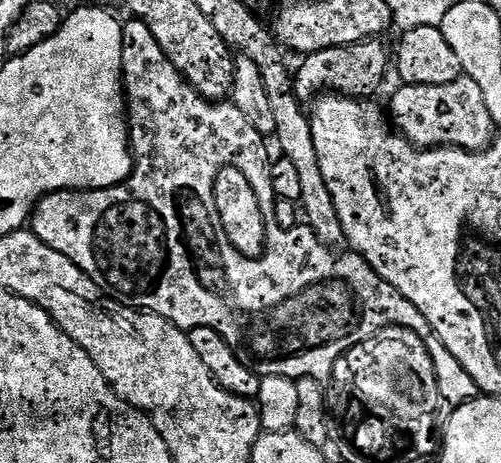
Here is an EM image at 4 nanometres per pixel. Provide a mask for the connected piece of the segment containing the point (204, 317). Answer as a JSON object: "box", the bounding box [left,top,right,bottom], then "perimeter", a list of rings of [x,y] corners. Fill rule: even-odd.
{"box":[29,19,481,410],"perimeter":[[[131,19],[131,20],[128,20],[128,21],[127,21],[127,22],[126,22],[126,24],[124,24],[124,27],[123,27],[123,88],[124,88],[124,90],[125,90],[125,113],[126,113],[126,116],[127,116],[127,117],[128,117],[128,118],[129,118],[129,140],[130,140],[130,142],[131,142],[131,156],[132,156],[132,158],[133,158],[133,168],[132,168],[132,171],[131,171],[131,173],[130,173],[130,174],[129,174],[129,176],[128,176],[128,177],[127,177],[127,180],[125,180],[125,181],[122,181],[122,183],[121,183],[121,184],[119,184],[119,185],[114,185],[114,186],[113,186],[113,187],[109,187],[109,188],[108,188],[108,189],[62,189],[62,190],[61,190],[61,191],[57,191],[57,192],[56,192],[56,193],[51,193],[51,194],[49,194],[49,195],[48,195],[48,196],[47,196],[47,197],[42,197],[42,199],[41,199],[41,200],[39,200],[39,201],[38,201],[38,202],[37,202],[37,203],[36,203],[36,204],[35,204],[35,211],[34,211],[34,213],[32,213],[32,214],[31,214],[31,216],[30,216],[30,218],[29,218],[29,229],[30,229],[30,232],[33,232],[33,233],[35,233],[35,234],[36,234],[36,235],[37,235],[37,239],[41,239],[41,243],[45,243],[45,244],[46,244],[46,245],[48,245],[48,246],[49,246],[49,247],[53,247],[53,251],[61,251],[61,255],[65,255],[65,256],[66,256],[66,257],[68,257],[68,258],[69,258],[69,260],[71,260],[71,261],[72,261],[72,262],[73,262],[73,263],[77,263],[77,267],[81,267],[81,271],[85,271],[85,272],[86,272],[86,273],[88,273],[88,274],[89,274],[89,276],[91,276],[91,278],[92,278],[92,279],[93,279],[93,280],[94,280],[94,281],[96,281],[96,282],[97,282],[97,284],[99,284],[99,288],[100,288],[100,289],[102,289],[102,290],[104,290],[104,291],[106,291],[106,292],[107,292],[107,293],[108,293],[108,294],[111,294],[111,295],[114,295],[114,296],[115,296],[115,297],[116,297],[116,298],[119,298],[119,299],[122,299],[122,300],[123,300],[123,301],[124,301],[124,302],[126,302],[126,304],[128,304],[128,305],[130,305],[130,306],[131,306],[131,308],[133,308],[133,309],[141,309],[141,310],[143,310],[143,312],[145,312],[145,313],[156,313],[156,314],[157,314],[157,316],[158,316],[158,317],[164,317],[164,319],[165,319],[165,320],[167,320],[167,321],[171,321],[171,322],[173,322],[173,323],[174,323],[174,325],[175,325],[175,326],[176,326],[176,327],[178,327],[178,329],[182,329],[182,330],[184,330],[184,331],[190,331],[190,330],[193,330],[193,329],[196,329],[196,328],[197,328],[197,327],[209,327],[209,328],[210,328],[210,329],[212,329],[212,330],[213,330],[213,331],[217,331],[217,332],[218,332],[218,333],[220,333],[220,334],[221,334],[221,336],[222,336],[222,337],[223,337],[223,338],[225,338],[225,340],[227,340],[227,342],[228,342],[228,343],[229,343],[229,344],[231,344],[231,347],[232,347],[232,349],[234,349],[234,351],[235,351],[235,353],[236,353],[236,354],[238,354],[238,356],[239,356],[239,357],[240,357],[240,359],[242,359],[242,361],[244,361],[244,362],[245,362],[245,363],[246,363],[246,365],[247,365],[247,366],[249,366],[249,368],[250,368],[250,369],[251,369],[251,370],[252,370],[252,371],[254,371],[254,372],[255,372],[255,373],[257,373],[257,374],[259,374],[259,376],[260,376],[260,378],[264,378],[264,377],[272,377],[272,376],[273,376],[273,375],[281,375],[281,376],[282,376],[282,377],[287,377],[287,378],[289,378],[289,380],[291,380],[291,381],[294,381],[294,382],[297,382],[297,381],[300,381],[300,380],[301,380],[301,378],[302,378],[302,377],[309,377],[309,378],[311,378],[311,379],[317,379],[317,380],[318,380],[318,381],[322,381],[322,382],[324,382],[324,383],[327,383],[327,382],[330,382],[330,381],[329,381],[329,379],[330,379],[330,377],[331,377],[331,372],[333,372],[333,371],[334,371],[334,369],[335,369],[335,364],[337,364],[337,363],[338,363],[338,361],[339,361],[339,364],[340,364],[340,361],[341,361],[341,358],[342,358],[342,357],[343,357],[343,356],[344,356],[344,355],[345,355],[345,354],[346,354],[346,353],[348,353],[348,351],[349,351],[349,350],[350,350],[350,349],[352,349],[352,348],[353,348],[353,346],[355,346],[355,345],[360,345],[360,343],[362,343],[362,342],[363,342],[363,341],[364,341],[364,340],[365,340],[365,339],[369,339],[369,338],[370,338],[370,337],[374,337],[374,336],[376,336],[376,334],[378,334],[378,333],[379,333],[379,332],[380,332],[380,331],[387,331],[387,330],[390,330],[390,329],[387,329],[387,328],[389,328],[389,327],[390,327],[390,325],[399,325],[399,326],[398,326],[398,327],[402,327],[402,328],[403,328],[403,329],[412,329],[412,331],[414,331],[414,332],[415,332],[415,334],[417,334],[417,336],[418,336],[418,337],[419,337],[419,338],[421,338],[421,339],[422,339],[422,341],[423,341],[423,342],[424,342],[424,343],[425,343],[425,347],[426,347],[426,348],[427,348],[427,350],[428,350],[428,351],[429,351],[429,355],[430,355],[430,356],[431,356],[431,358],[432,358],[432,359],[433,359],[433,367],[434,367],[434,368],[435,368],[435,370],[436,370],[436,371],[437,371],[437,387],[438,387],[438,388],[439,388],[439,400],[440,400],[440,402],[442,402],[442,404],[443,404],[443,405],[444,405],[444,406],[446,406],[446,408],[447,408],[447,409],[448,409],[448,410],[452,410],[452,409],[456,409],[456,408],[457,408],[457,407],[461,407],[461,406],[462,406],[462,405],[463,405],[463,404],[465,404],[465,403],[466,403],[466,402],[467,402],[467,401],[471,401],[471,400],[473,400],[473,398],[475,398],[475,397],[478,397],[478,396],[480,396],[480,393],[481,393],[481,390],[479,390],[479,388],[478,388],[478,387],[477,387],[477,383],[476,383],[476,382],[475,382],[475,380],[474,380],[474,379],[473,379],[473,375],[469,375],[469,371],[465,371],[465,367],[461,367],[461,363],[459,363],[459,362],[458,362],[458,361],[457,361],[457,358],[456,358],[456,356],[454,356],[454,355],[453,355],[453,351],[449,351],[449,347],[445,347],[445,343],[441,343],[441,339],[440,339],[440,338],[439,338],[439,336],[438,336],[438,335],[437,335],[437,331],[433,331],[433,327],[429,327],[429,319],[425,319],[425,315],[421,315],[421,311],[417,311],[417,307],[413,307],[413,303],[409,303],[409,299],[408,299],[408,298],[407,298],[407,297],[406,297],[406,296],[405,296],[405,295],[401,295],[401,291],[397,291],[397,290],[396,290],[396,289],[395,289],[395,288],[394,288],[394,287],[392,287],[392,285],[390,285],[390,284],[389,284],[389,283],[385,283],[385,279],[381,279],[381,275],[377,275],[377,271],[376,271],[376,270],[375,270],[375,269],[374,269],[374,267],[372,267],[372,266],[371,266],[371,265],[370,265],[370,264],[369,264],[369,263],[368,263],[368,261],[367,261],[367,260],[366,260],[366,259],[365,259],[365,258],[363,258],[363,257],[360,257],[360,256],[359,256],[359,254],[358,254],[358,253],[356,253],[356,252],[354,252],[354,251],[347,251],[347,254],[345,254],[345,255],[344,255],[344,257],[338,257],[338,255],[337,255],[337,254],[335,254],[335,253],[338,253],[338,252],[336,252],[336,250],[335,250],[335,249],[334,249],[334,248],[332,248],[332,246],[329,246],[329,245],[327,245],[327,244],[326,244],[326,242],[324,242],[324,241],[323,241],[323,240],[322,240],[322,238],[320,238],[320,237],[318,237],[318,236],[317,236],[317,234],[316,234],[316,233],[315,233],[315,232],[313,232],[313,231],[312,231],[312,230],[311,230],[311,228],[310,228],[310,227],[298,227],[298,228],[296,228],[296,229],[293,229],[293,230],[282,230],[282,229],[281,229],[281,227],[279,227],[279,226],[278,226],[278,225],[276,225],[276,224],[274,224],[274,223],[271,223],[271,222],[274,222],[274,220],[275,220],[275,217],[274,217],[274,205],[275,205],[275,200],[276,200],[276,196],[275,196],[275,192],[274,192],[274,191],[273,191],[273,179],[272,179],[272,178],[271,178],[271,162],[272,162],[272,158],[271,158],[271,157],[270,157],[270,156],[268,156],[268,157],[267,157],[267,145],[266,145],[266,143],[265,143],[265,142],[263,142],[263,141],[266,141],[266,140],[265,140],[265,137],[264,137],[264,134],[261,134],[261,133],[259,133],[259,132],[258,132],[258,131],[257,131],[257,127],[253,127],[253,123],[249,123],[249,119],[245,119],[245,115],[243,115],[243,114],[242,114],[242,113],[241,113],[241,111],[239,111],[239,110],[238,110],[238,109],[237,109],[237,107],[236,107],[236,106],[235,106],[235,105],[233,105],[233,104],[230,104],[230,103],[228,103],[228,102],[227,102],[227,101],[226,101],[226,100],[221,100],[221,101],[208,101],[208,100],[207,100],[207,98],[205,98],[205,97],[203,97],[203,96],[201,96],[201,95],[200,95],[200,94],[199,94],[199,92],[198,92],[198,91],[196,91],[196,90],[195,90],[195,89],[194,89],[194,87],[193,87],[193,86],[192,86],[192,85],[191,85],[191,84],[190,84],[190,83],[189,83],[189,82],[188,82],[188,81],[186,81],[186,79],[184,79],[184,78],[183,78],[183,77],[182,77],[182,75],[181,75],[181,74],[179,74],[179,72],[178,72],[178,71],[177,71],[177,67],[173,67],[173,63],[172,63],[172,62],[171,62],[171,61],[170,61],[170,60],[169,60],[169,58],[168,58],[168,57],[167,57],[167,56],[166,56],[166,55],[165,55],[165,51],[161,51],[161,43],[157,43],[157,39],[153,39],[153,31],[149,31],[149,27],[145,27],[145,23],[144,23],[144,22],[143,22],[143,21],[141,21],[141,20],[138,20],[138,19]],[[226,165],[235,165],[235,166],[236,166],[236,167],[237,167],[237,168],[239,168],[239,169],[240,169],[240,171],[242,171],[242,173],[243,173],[243,174],[244,174],[244,175],[245,175],[245,179],[249,179],[249,183],[250,183],[250,184],[251,184],[251,186],[252,186],[252,187],[253,187],[253,191],[254,191],[254,192],[255,192],[255,194],[256,194],[256,195],[257,195],[257,203],[261,203],[261,211],[262,211],[262,212],[263,212],[263,214],[264,214],[264,215],[265,215],[265,219],[266,219],[266,220],[267,220],[267,221],[268,221],[268,222],[269,222],[269,223],[271,223],[271,224],[268,224],[268,227],[267,227],[267,248],[266,248],[266,249],[264,249],[264,250],[263,250],[263,253],[262,253],[262,254],[261,254],[261,255],[260,255],[260,256],[259,256],[259,257],[246,257],[246,256],[245,256],[245,255],[241,255],[241,254],[240,254],[240,253],[238,253],[238,251],[237,251],[237,250],[235,250],[235,248],[234,248],[234,247],[233,247],[233,243],[229,243],[229,235],[225,235],[225,227],[221,227],[221,215],[217,215],[217,199],[213,199],[213,187],[214,187],[214,186],[215,186],[215,180],[216,180],[216,179],[217,179],[217,175],[218,175],[218,174],[219,174],[219,170],[220,170],[220,169],[224,169],[224,167],[226,167]]]}

